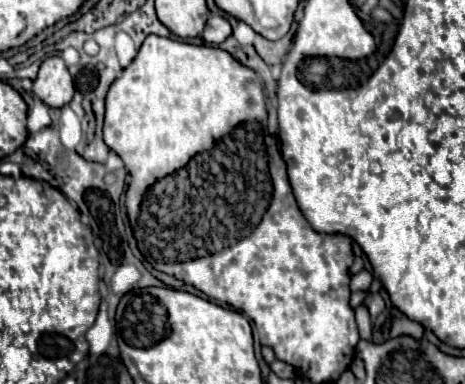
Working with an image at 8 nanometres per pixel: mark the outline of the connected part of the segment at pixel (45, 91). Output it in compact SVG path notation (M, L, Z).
M51 56L41 64L39 76L33 82L33 92L51 108L61 108L71 102L75 92L73 78L59 56Z

